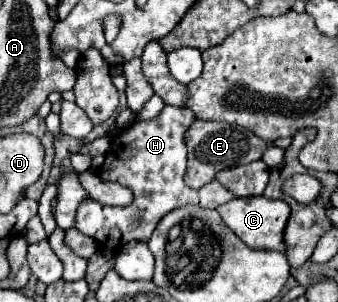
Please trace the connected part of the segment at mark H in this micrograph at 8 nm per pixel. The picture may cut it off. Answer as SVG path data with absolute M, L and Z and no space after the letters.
M165 105L159 117L139 121L129 129L119 131L115 135L117 139L113 137L111 149L105 153L105 165L99 169L99 177L105 181L117 181L119 185L127 185L135 195L133 203L127 207L107 207L87 199L77 211L77 229L97 239L101 249L119 251L129 241L149 241L161 217L177 207L193 203L199 207L217 209L225 201L233 199L233 193L217 181L211 181L201 189L191 189L185 185L187 149L183 139L187 127L193 121L195 115L193 111L189 111L189 107Z

